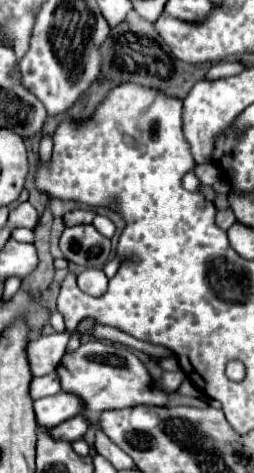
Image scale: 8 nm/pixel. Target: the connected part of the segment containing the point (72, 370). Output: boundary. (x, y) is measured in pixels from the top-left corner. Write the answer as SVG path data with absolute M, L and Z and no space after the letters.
M91 339L81 343L79 349L65 353L61 363L57 365L57 375L61 381L61 389L77 395L87 411L101 413L105 409L125 409L135 405L167 405L167 393L157 391L153 387L153 379L145 365L129 351L121 347L113 347L99 339Z

